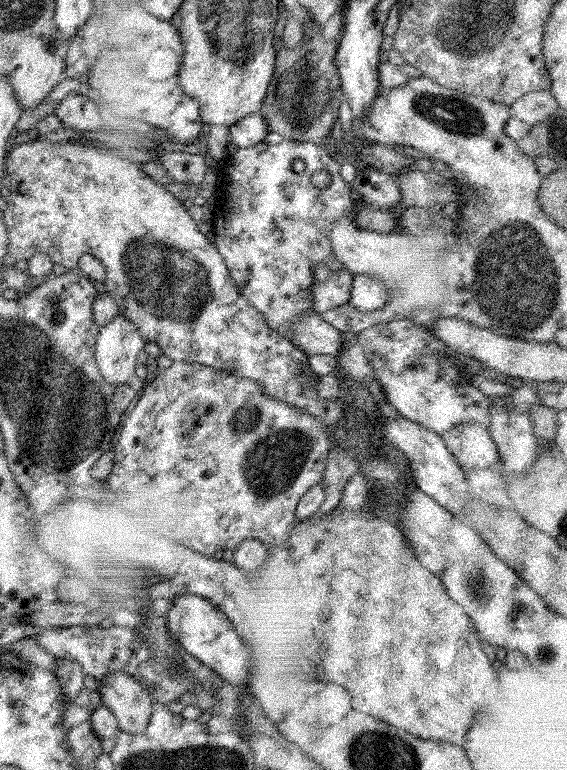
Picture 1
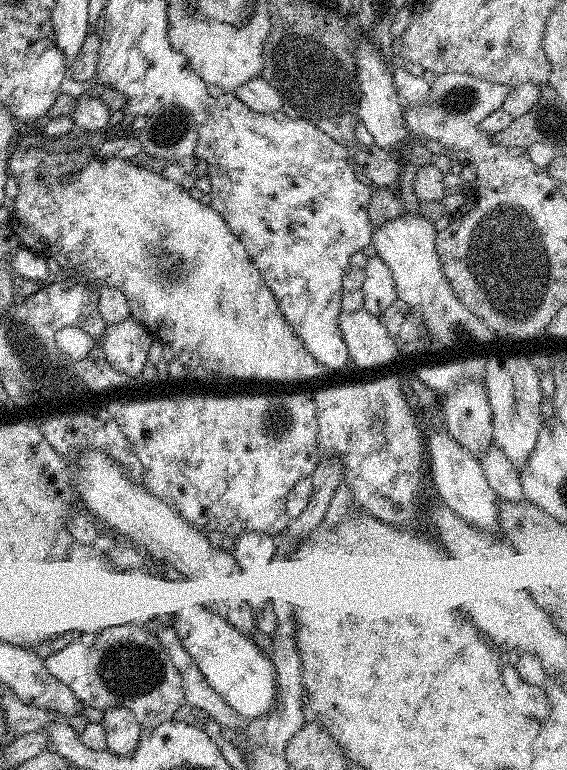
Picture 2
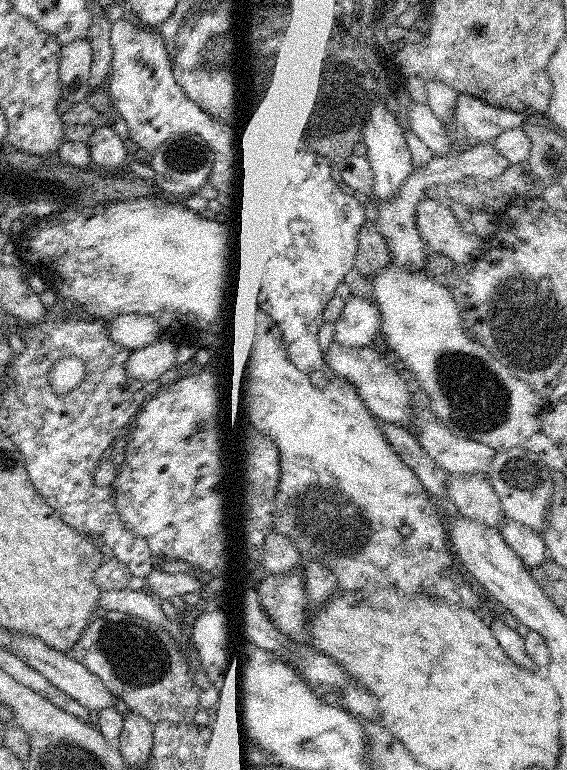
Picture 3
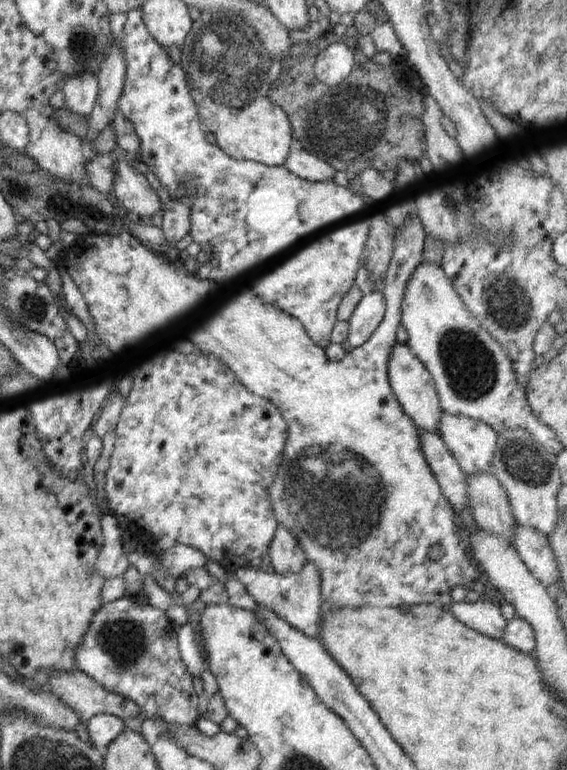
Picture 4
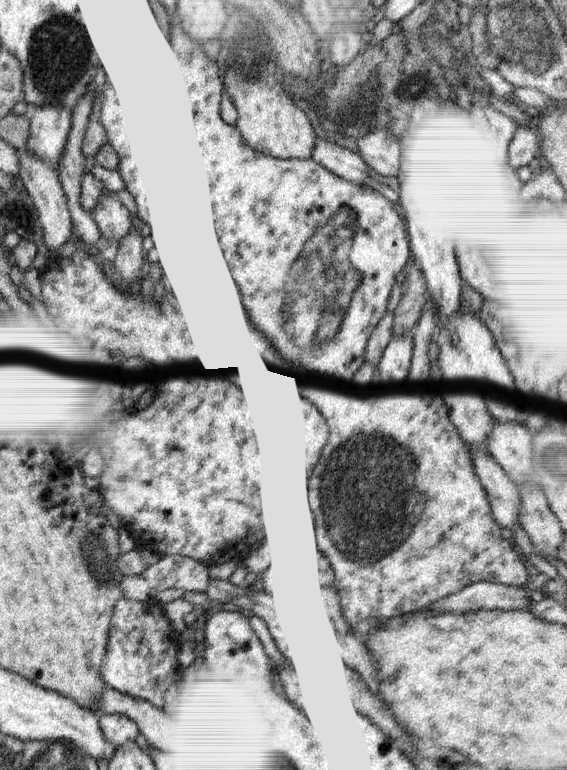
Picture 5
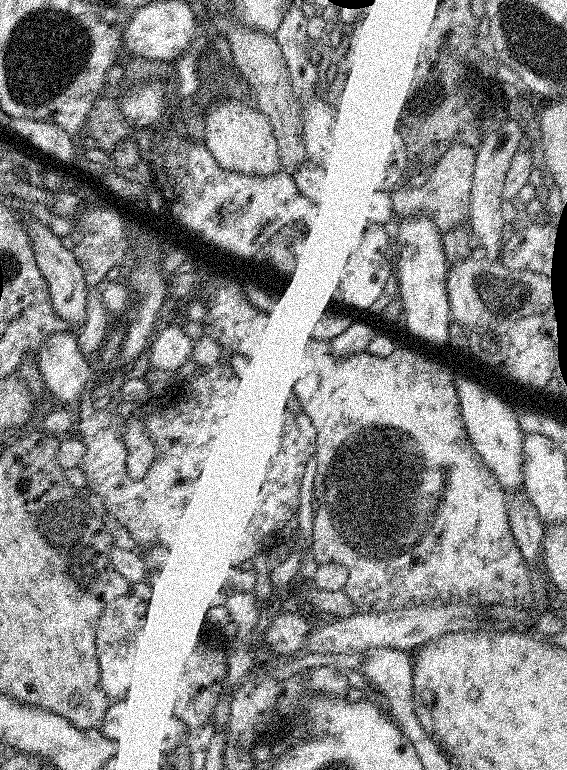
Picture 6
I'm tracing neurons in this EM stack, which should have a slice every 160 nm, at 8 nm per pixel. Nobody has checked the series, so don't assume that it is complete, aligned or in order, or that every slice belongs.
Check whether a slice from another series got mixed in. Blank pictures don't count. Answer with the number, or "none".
none

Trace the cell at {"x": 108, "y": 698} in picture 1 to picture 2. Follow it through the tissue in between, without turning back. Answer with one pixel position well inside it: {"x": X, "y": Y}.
{"x": 123, "y": 733}

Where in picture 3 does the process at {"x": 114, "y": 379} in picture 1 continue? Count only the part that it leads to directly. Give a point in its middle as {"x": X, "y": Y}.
{"x": 151, "y": 361}

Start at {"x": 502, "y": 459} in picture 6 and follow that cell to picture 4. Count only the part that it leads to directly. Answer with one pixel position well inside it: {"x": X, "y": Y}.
{"x": 415, "y": 389}

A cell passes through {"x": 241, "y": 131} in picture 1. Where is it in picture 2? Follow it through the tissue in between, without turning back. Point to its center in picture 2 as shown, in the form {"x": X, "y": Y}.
{"x": 263, "y": 98}

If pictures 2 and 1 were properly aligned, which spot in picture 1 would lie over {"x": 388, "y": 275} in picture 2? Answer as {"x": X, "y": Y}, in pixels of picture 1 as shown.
{"x": 377, "y": 304}

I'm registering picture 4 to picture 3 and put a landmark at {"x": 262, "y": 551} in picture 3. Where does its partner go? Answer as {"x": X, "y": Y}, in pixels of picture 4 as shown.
{"x": 276, "y": 528}

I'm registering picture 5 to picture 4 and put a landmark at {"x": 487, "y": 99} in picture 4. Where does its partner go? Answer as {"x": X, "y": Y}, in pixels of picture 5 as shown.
{"x": 483, "y": 65}

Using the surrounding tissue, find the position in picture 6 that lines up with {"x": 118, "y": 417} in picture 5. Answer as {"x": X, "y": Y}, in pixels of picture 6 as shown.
{"x": 112, "y": 408}

